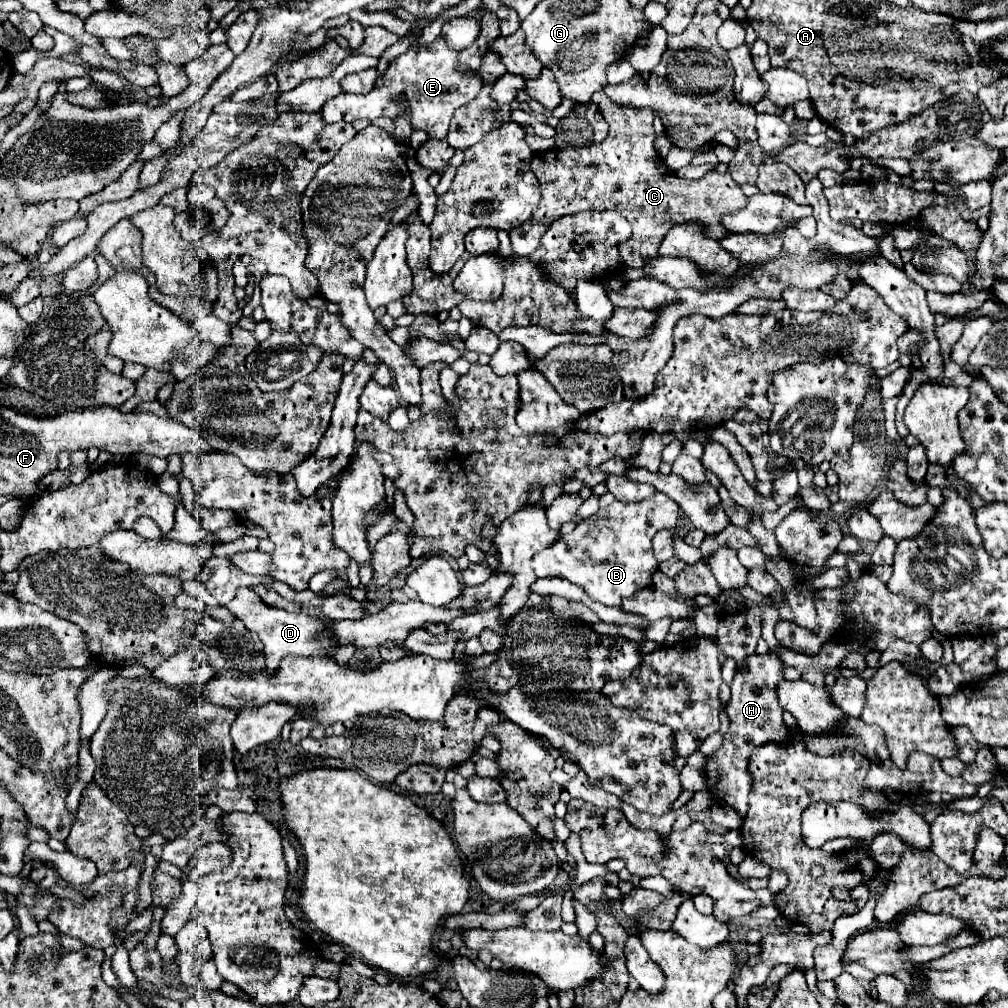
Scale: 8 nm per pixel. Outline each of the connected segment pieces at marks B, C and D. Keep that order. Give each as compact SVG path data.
M655 492L651 498L635 504L613 502L609 508L579 522L573 532L539 552L533 560L533 570L539 578L559 576L581 586L591 600L607 606L621 606L625 598L651 586L653 574L659 568L651 540L659 530L673 528L677 516L679 506L663 492Z
M613 104L613 108L609 112L603 112L603 118L609 122L609 136L599 144L575 148L573 168L553 168L551 166L551 180L549 180L549 154L537 154L533 158L533 172L541 182L543 194L541 194L539 208L535 210L528 222L521 225L523 231L527 232L529 225L534 224L546 227L547 231L549 226L555 220L559 220L561 216L577 214L577 212L583 212L583 210L615 210L615 212L621 212L627 218L627 222L631 224L633 234L627 242L623 242L619 246L619 254L621 254L621 260L627 266L633 266L633 268L641 268L643 258L647 258L647 256L655 258L657 256L657 248L659 248L663 236L675 224L702 221L709 224L706 225L704 235L713 239L721 238L729 233L721 224L721 214L739 210L747 202L747 196L743 196L743 192L739 190L739 184L735 184L731 174L719 174L715 170L709 170L705 176L701 176L697 180L685 180L685 178L679 178L673 170L669 170L665 160L659 158L657 150L653 148L653 140L655 140L653 118L655 116L649 108L631 108L631 106Z
M239 588L235 598L231 600L231 612L245 624L247 630L255 632L263 642L263 654L265 654L265 670L275 672L279 666L279 660L293 654L293 656L313 656L313 654L327 654L329 642L315 640L315 634L325 630L329 624L323 622L317 616L309 616L303 612L292 613L282 609L267 606L251 588Z

